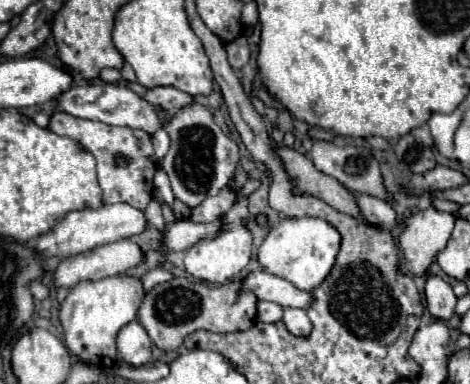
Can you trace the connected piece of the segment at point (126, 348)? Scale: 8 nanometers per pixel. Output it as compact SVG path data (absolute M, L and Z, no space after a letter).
M130 322L118 334L118 354L130 366L142 366L152 358L152 340L138 322Z

